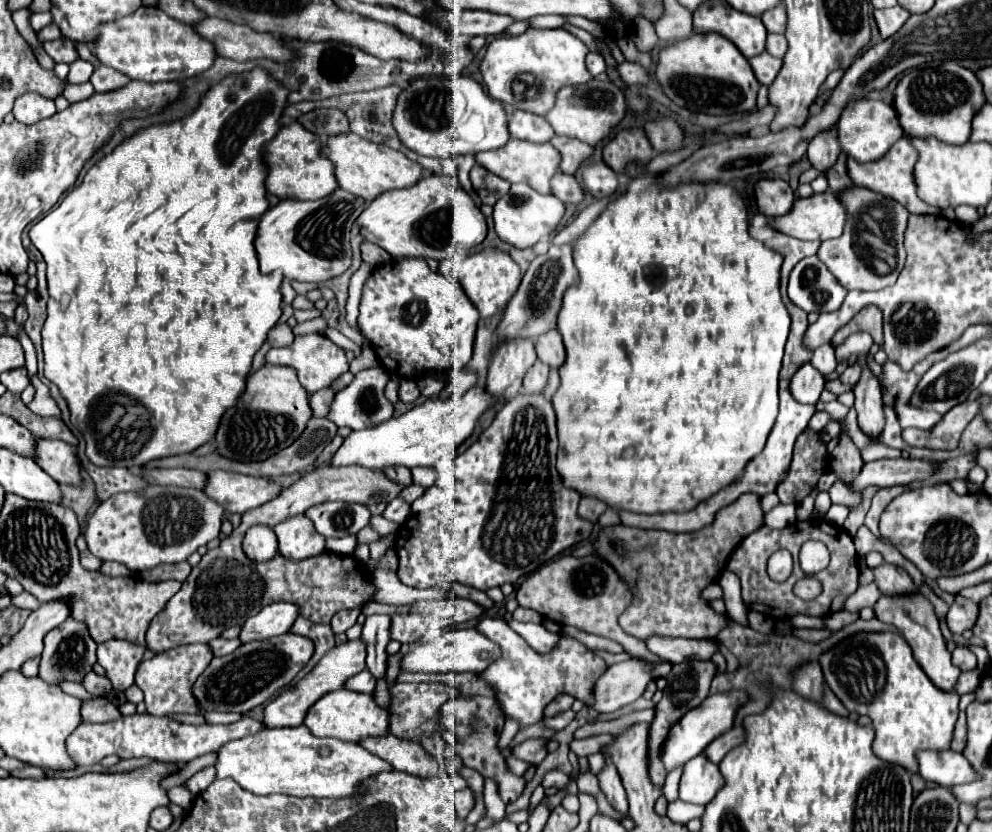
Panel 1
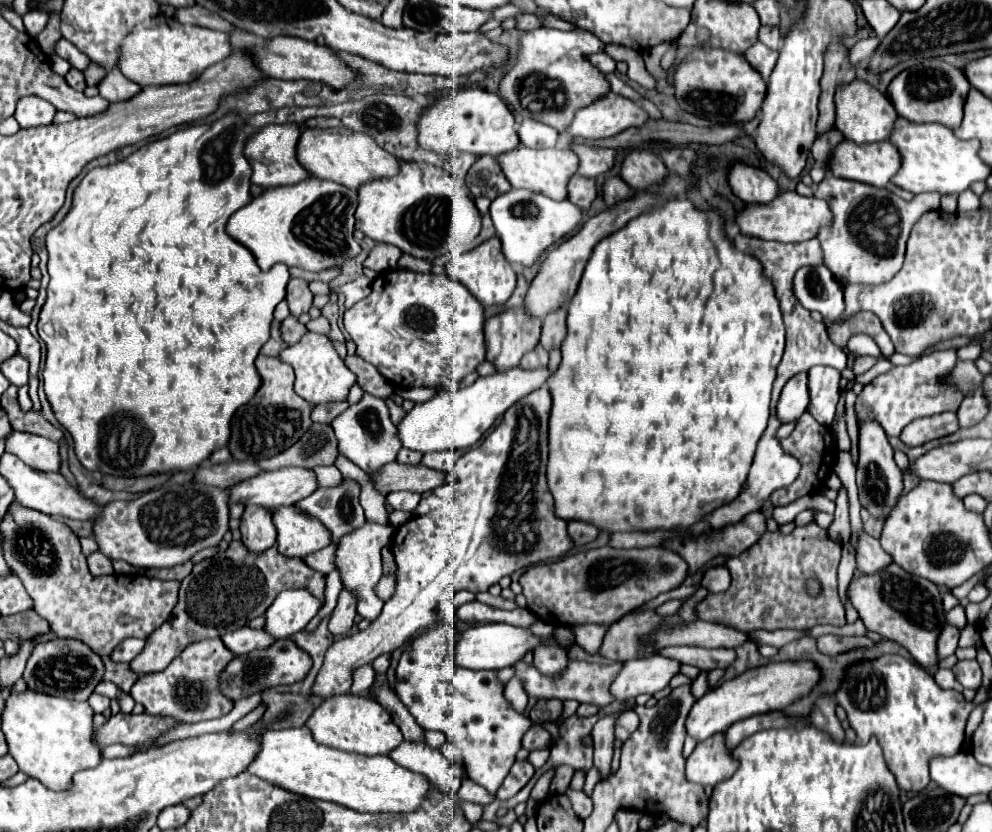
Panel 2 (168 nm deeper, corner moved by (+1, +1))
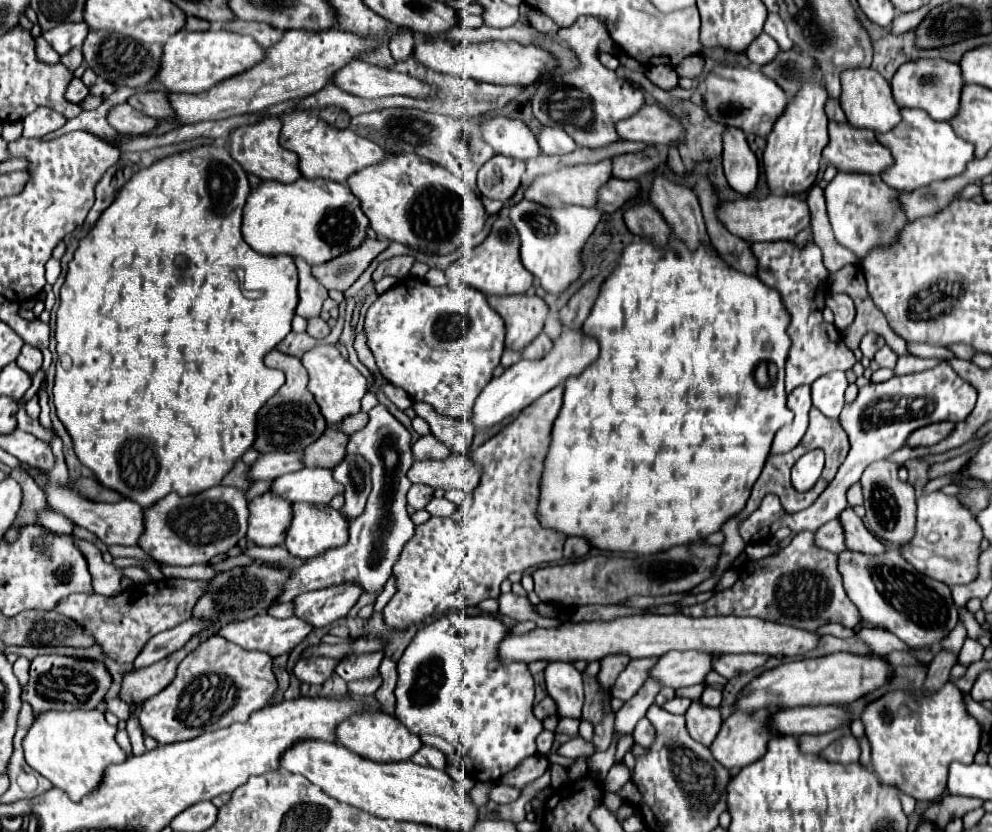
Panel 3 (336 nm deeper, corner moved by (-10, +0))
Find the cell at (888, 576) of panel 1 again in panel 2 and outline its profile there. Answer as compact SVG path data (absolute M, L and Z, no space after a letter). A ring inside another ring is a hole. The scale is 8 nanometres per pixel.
M860 532L856 538L856 562L858 562L860 572L874 574L874 572L882 570L884 566L888 566L892 562L892 558L882 550L882 546L876 538L872 538L866 532Z

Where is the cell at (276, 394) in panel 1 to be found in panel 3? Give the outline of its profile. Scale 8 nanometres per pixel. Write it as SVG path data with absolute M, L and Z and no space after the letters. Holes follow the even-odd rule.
M277 349L265 355L265 365L281 369L287 377L285 385L259 409L257 413L257 437L253 449L263 453L295 453L309 447L325 431L325 417L319 411L319 405L307 391L307 371L297 357L285 355Z

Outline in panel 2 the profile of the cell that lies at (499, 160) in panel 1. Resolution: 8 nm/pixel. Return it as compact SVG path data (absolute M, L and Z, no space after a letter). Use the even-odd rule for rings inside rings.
M518 146L512 152L498 156L502 172L506 174L512 188L526 188L536 194L544 194L552 200L566 200L568 196L568 180L576 174L578 160L572 150L550 148L550 150L532 150L526 146Z

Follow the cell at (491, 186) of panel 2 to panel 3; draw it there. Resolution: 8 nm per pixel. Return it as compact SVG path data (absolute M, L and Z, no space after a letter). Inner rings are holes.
M495 155L479 169L477 187L483 197L507 203L517 193L523 173L525 163L521 159Z

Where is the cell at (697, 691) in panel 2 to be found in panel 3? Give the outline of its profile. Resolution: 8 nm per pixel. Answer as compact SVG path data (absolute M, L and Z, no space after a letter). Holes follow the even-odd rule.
M699 699L691 701L691 707L685 713L687 717L687 729L691 733L691 737L699 743L703 743L705 747L709 747L713 743L713 739L719 733L719 727L723 723L721 713L715 707L703 705Z

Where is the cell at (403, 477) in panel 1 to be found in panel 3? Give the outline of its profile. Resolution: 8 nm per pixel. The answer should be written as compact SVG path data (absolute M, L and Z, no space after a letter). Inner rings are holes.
M425 435L425 437L419 437L413 443L413 455L419 461L425 461L425 459L447 459L449 457L449 449L441 441L437 441L433 435Z

